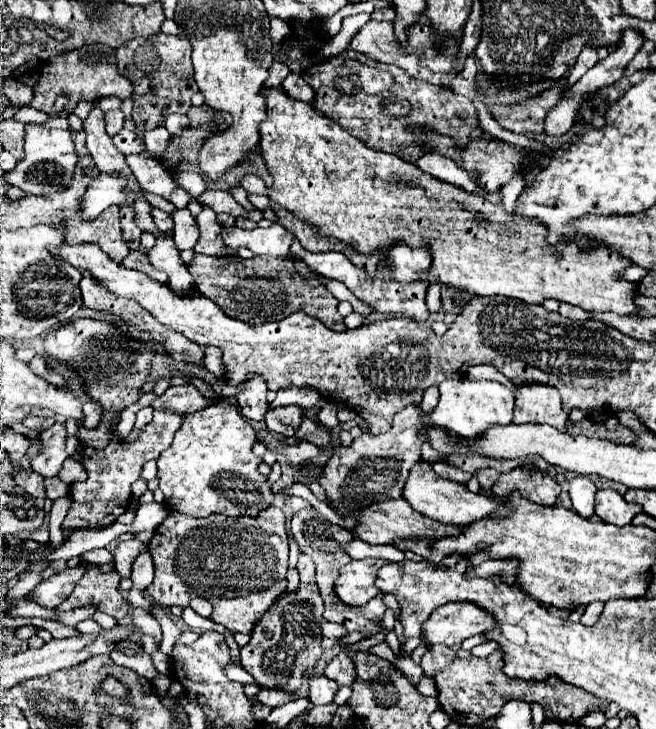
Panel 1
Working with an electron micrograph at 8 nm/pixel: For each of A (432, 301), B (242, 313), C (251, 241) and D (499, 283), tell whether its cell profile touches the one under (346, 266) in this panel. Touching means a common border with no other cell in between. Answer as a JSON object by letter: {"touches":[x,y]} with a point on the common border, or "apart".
{"A":{"touches":[425,301]},"B":{"touches":[306,263]},"C":{"touches":[291,245]},"D":{"touches":[417,246]}}

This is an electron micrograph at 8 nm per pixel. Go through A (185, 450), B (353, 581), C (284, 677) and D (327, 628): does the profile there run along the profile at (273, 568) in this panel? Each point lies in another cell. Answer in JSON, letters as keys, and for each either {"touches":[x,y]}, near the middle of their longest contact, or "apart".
{"A":{"touches":[219,514]},"B":"apart","C":{"touches":[267,610]},"D":"apart"}

